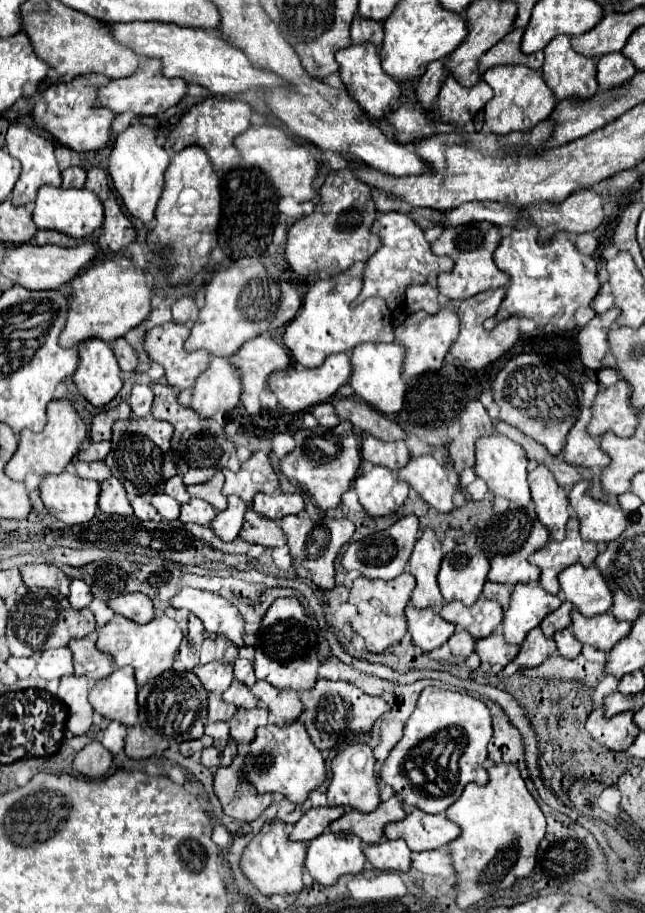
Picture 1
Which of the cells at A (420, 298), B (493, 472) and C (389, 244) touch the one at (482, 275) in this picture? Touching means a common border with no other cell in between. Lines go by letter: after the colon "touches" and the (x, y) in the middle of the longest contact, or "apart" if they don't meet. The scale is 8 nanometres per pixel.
A: touches (437, 290)
B: apart
C: touches (445, 256)

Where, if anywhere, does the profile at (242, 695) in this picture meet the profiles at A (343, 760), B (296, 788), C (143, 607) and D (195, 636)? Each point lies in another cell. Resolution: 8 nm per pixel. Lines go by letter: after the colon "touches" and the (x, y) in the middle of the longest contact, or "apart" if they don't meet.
A: apart
B: apart
C: apart
D: apart

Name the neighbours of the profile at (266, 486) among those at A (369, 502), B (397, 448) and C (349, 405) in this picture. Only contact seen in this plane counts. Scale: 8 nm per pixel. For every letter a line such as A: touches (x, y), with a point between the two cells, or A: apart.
A: apart
B: apart
C: apart

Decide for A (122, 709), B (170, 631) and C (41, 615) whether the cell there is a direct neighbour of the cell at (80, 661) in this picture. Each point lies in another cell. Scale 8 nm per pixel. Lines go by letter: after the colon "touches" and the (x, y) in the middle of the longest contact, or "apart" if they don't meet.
A: touches (104, 678)
B: touches (104, 653)
C: touches (76, 638)

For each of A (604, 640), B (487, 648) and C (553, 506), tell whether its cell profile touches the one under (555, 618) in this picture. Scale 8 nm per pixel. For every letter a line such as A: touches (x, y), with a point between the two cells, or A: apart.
A: touches (570, 616)
B: apart
C: apart

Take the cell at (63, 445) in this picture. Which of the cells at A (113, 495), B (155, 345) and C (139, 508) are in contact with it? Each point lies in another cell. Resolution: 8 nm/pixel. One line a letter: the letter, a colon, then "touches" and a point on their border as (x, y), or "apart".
A: apart
B: apart
C: apart

